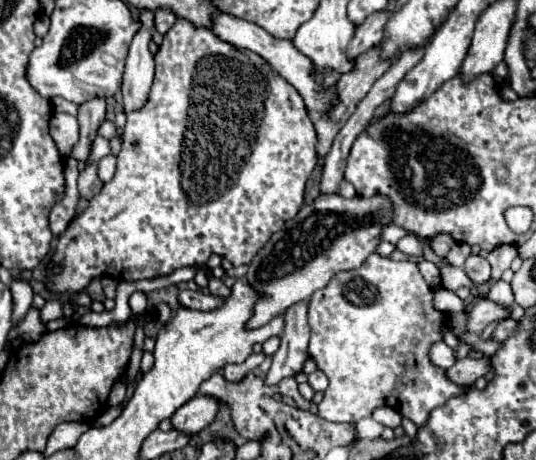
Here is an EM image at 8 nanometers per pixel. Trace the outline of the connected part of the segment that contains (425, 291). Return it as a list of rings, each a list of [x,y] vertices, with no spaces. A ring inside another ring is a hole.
[[[371,254],[363,266],[355,268],[355,270],[347,270],[347,272],[339,272],[337,276],[333,276],[333,280],[329,282],[329,286],[317,290],[311,300],[309,300],[309,326],[311,326],[311,340],[309,340],[309,356],[317,362],[317,368],[325,372],[325,376],[329,378],[329,388],[325,390],[325,398],[323,402],[319,404],[319,416],[329,420],[329,422],[359,422],[361,418],[369,418],[373,414],[375,408],[379,406],[389,406],[393,410],[397,410],[403,418],[409,418],[417,428],[425,426],[427,420],[429,420],[429,414],[437,408],[437,406],[443,406],[447,400],[455,398],[455,396],[461,396],[463,392],[469,390],[469,386],[459,386],[455,384],[447,372],[439,366],[435,366],[429,358],[429,350],[435,342],[441,342],[443,340],[443,334],[449,330],[449,316],[441,310],[437,310],[433,306],[433,290],[431,286],[425,282],[425,278],[421,276],[419,268],[415,262],[411,260],[405,260],[405,262],[395,262],[391,258],[383,258],[379,254]]]

